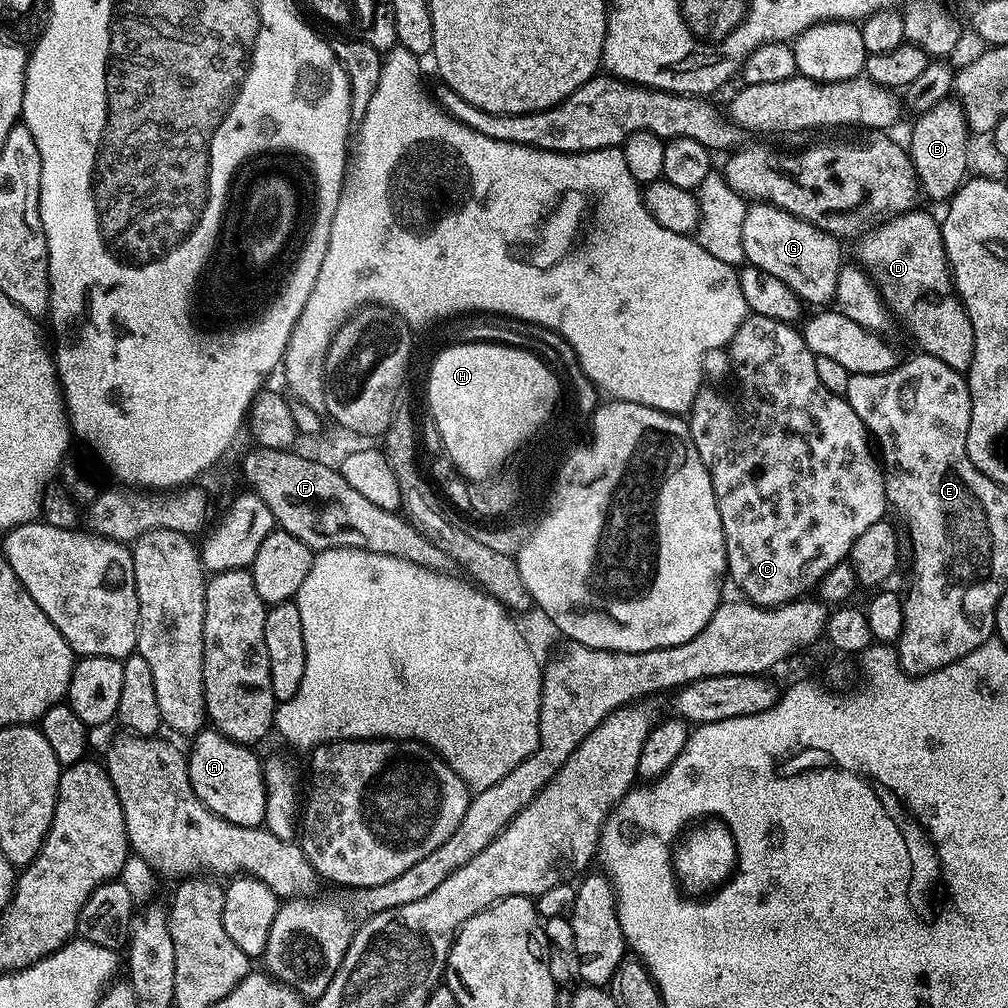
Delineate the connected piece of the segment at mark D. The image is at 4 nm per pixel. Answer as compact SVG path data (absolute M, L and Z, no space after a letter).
M920 211L889 215L880 222L885 224L859 233L854 260L872 281L885 309L891 315L893 312L916 339L920 347L917 349L964 374L972 365L974 330L964 303L954 291L952 269L948 267L937 217L935 220L930 213Z

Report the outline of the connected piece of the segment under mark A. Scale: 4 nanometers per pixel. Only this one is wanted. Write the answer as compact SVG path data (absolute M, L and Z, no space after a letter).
M201 730L191 741L192 752L187 753L188 773L194 786L194 794L214 814L226 822L258 828L264 823L267 792L264 784L262 760L251 747L236 744L215 730Z

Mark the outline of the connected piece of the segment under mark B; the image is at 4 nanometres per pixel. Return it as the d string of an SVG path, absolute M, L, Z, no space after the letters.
M949 98L930 106L930 110L915 117L910 155L923 193L932 200L947 202L964 183L968 172L968 136L970 129L964 107L959 100Z

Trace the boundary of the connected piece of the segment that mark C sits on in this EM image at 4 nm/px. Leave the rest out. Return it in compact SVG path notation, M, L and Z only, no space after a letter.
M748 314L738 326L726 351L731 375L736 375L736 384L740 387L740 393L736 397L723 396L722 393L715 392L708 386L701 387L686 419L694 446L714 486L714 498L718 502L718 514L722 518L722 530L726 542L727 575L745 592L741 593L751 603L758 604L762 608L776 608L779 604L789 604L791 600L807 597L811 593L808 591L811 588L813 591L820 580L826 578L826 574L830 574L834 566L838 566L838 562L851 557L854 542L858 542L858 537L865 532L866 526L874 526L874 522L885 519L887 512L884 511L889 511L890 505L888 491L884 485L884 469L874 451L873 441L870 439L869 430L862 422L862 418L854 414L854 410L841 393L826 390L826 386L818 382L812 351L806 346L803 335L793 325L783 324L774 318Z

